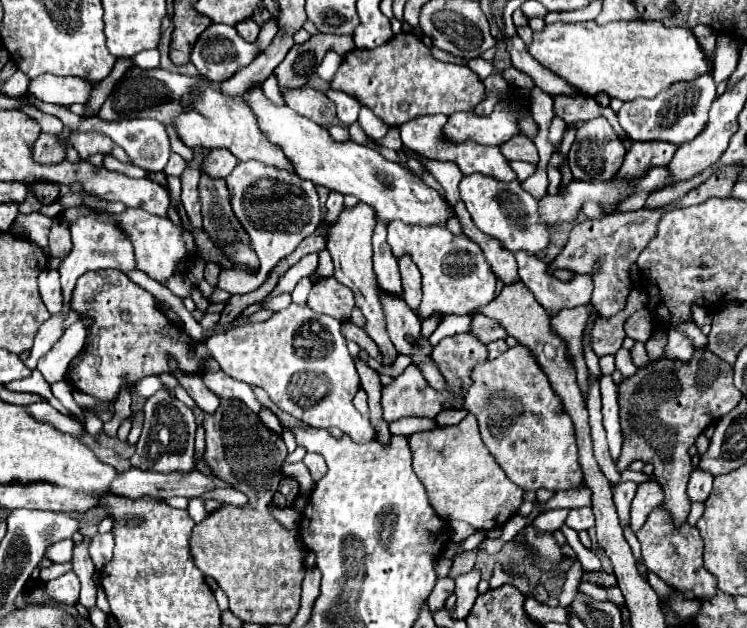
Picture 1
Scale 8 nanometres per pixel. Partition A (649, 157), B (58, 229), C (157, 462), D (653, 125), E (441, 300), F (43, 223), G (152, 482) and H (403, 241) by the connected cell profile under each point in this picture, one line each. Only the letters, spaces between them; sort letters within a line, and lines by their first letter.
A
B
C
D
E H
F
G

